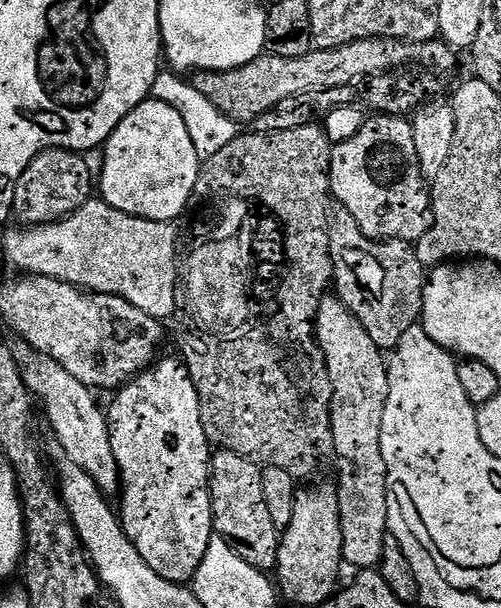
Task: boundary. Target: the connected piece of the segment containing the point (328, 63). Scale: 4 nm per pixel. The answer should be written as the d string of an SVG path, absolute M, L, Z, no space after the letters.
M376 36L356 40L347 46L314 50L299 58L262 54L247 62L247 66L239 66L235 70L196 73L191 85L233 121L252 122L259 118L259 114L267 114L271 106L279 106L279 102L284 102L286 98L295 98L295 94L347 88L368 80L370 76L406 66L424 66L434 73L442 74L441 72L449 72L456 66L457 56L455 49L440 38L414 44L411 40Z

